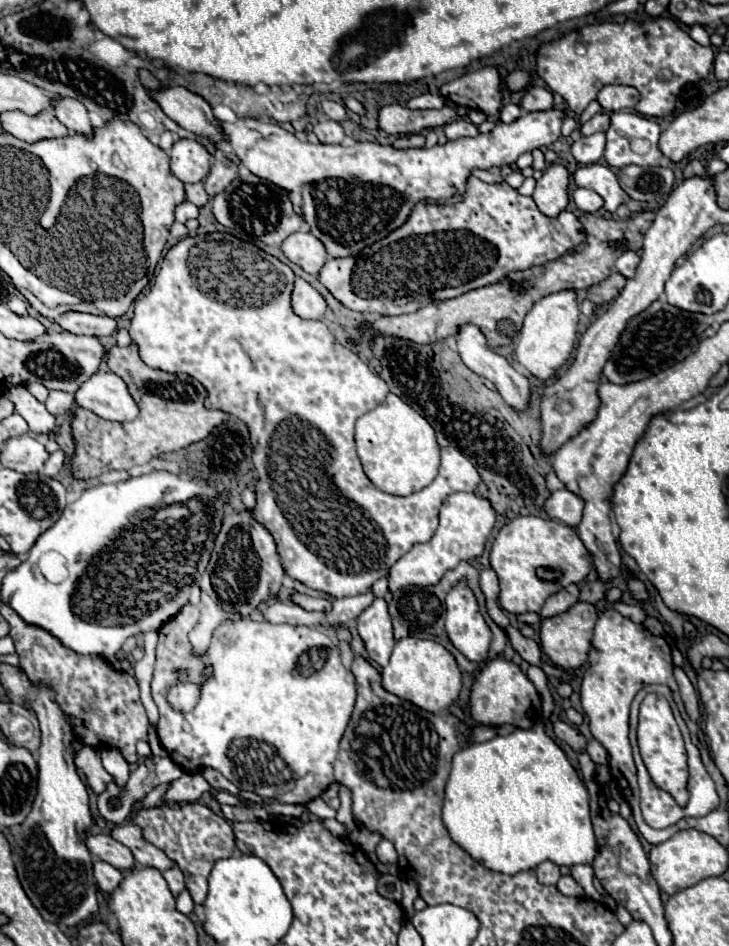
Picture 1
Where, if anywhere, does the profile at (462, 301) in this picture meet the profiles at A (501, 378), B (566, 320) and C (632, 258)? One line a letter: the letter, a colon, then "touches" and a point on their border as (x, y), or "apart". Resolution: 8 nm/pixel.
A: touches (480, 330)
B: touches (533, 306)
C: touches (621, 253)

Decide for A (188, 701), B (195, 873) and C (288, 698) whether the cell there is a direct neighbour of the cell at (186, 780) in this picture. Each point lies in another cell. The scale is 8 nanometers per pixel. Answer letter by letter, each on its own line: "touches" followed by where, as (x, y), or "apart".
A: apart
B: touches (181, 803)
C: touches (191, 771)

